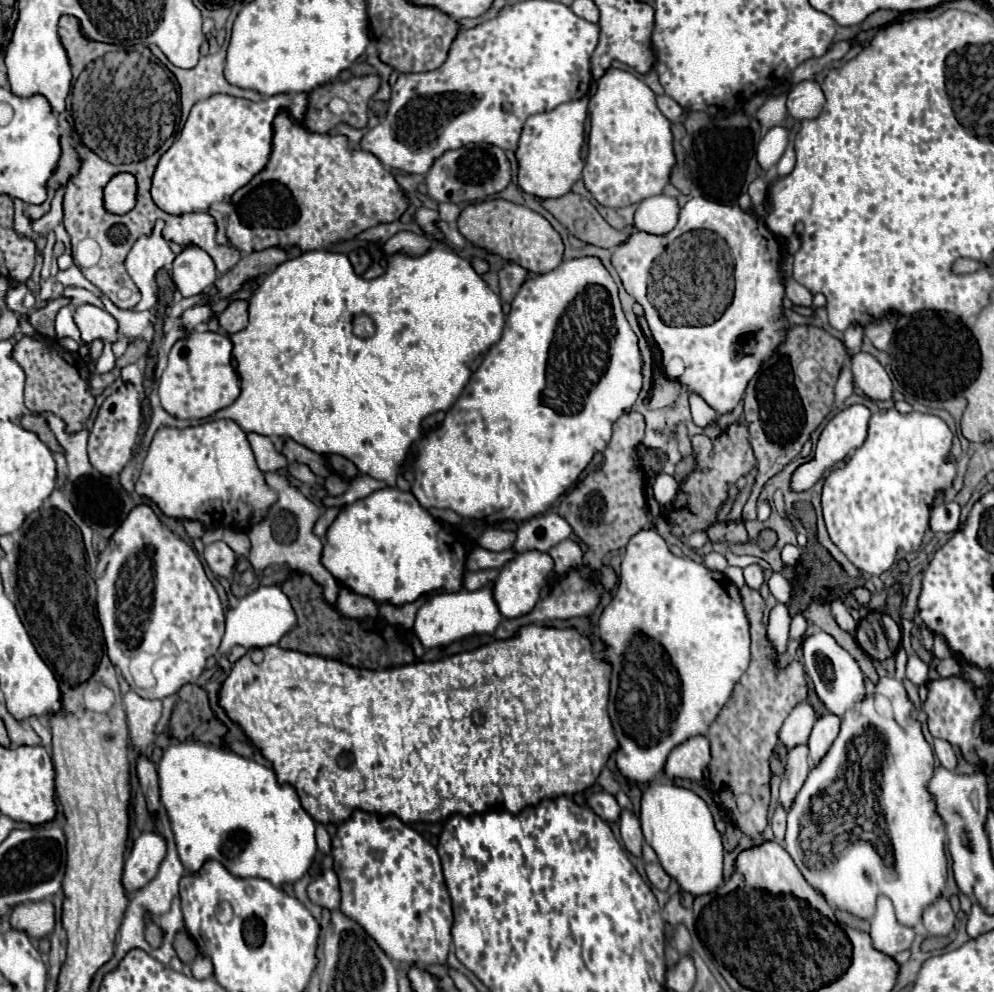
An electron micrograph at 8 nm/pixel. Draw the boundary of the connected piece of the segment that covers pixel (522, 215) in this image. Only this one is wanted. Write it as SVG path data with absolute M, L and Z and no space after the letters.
M485 200L477 204L469 204L463 208L457 220L459 232L475 246L485 248L503 256L505 260L517 262L529 272L549 272L561 264L563 256L563 242L561 236L551 228L551 224L537 212L529 210L527 206L519 206L507 200Z

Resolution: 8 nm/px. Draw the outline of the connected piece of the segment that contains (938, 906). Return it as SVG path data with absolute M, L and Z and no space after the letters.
M947 898L935 900L935 904L927 906L923 912L923 926L931 936L951 934L953 922L955 922L955 914L953 914Z

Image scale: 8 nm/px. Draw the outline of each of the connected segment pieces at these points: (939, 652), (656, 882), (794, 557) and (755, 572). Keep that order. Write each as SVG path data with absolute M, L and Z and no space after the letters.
M933 634L933 654L935 654L935 658L939 658L939 660L953 658L953 652L951 652L949 644L947 644L945 638L939 636L939 634Z
M645 864L645 872L647 872L649 882L651 882L655 888L659 888L659 890L667 890L667 888L669 888L671 876L663 870L661 864Z
M785 546L783 550L781 550L781 560L783 560L783 564L785 566L791 566L791 568L795 568L801 560L799 560L799 556L801 556L801 552L799 552L799 548L797 546Z
M759 564L747 566L747 568L743 570L743 574L745 574L745 582L747 582L749 588L753 588L753 590L759 590L759 588L761 588L765 576L763 576L763 568L761 568Z

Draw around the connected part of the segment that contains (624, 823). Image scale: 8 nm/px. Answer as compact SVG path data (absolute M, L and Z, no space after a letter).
M623 810L619 824L621 824L621 838L623 838L623 842L625 842L625 848L627 848L633 856L641 858L641 856L643 856L643 850L641 850L641 848L643 848L645 838L643 838L641 824L639 824L637 816L633 816L629 810Z

